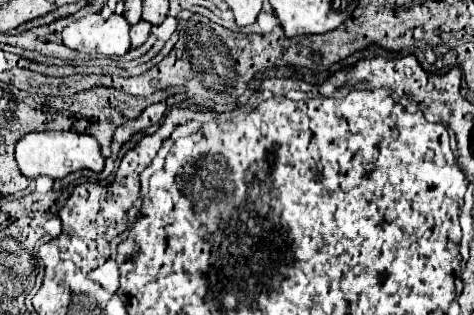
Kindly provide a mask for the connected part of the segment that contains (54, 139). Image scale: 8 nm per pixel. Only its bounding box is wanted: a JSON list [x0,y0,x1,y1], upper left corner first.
[16,132,104,178]

